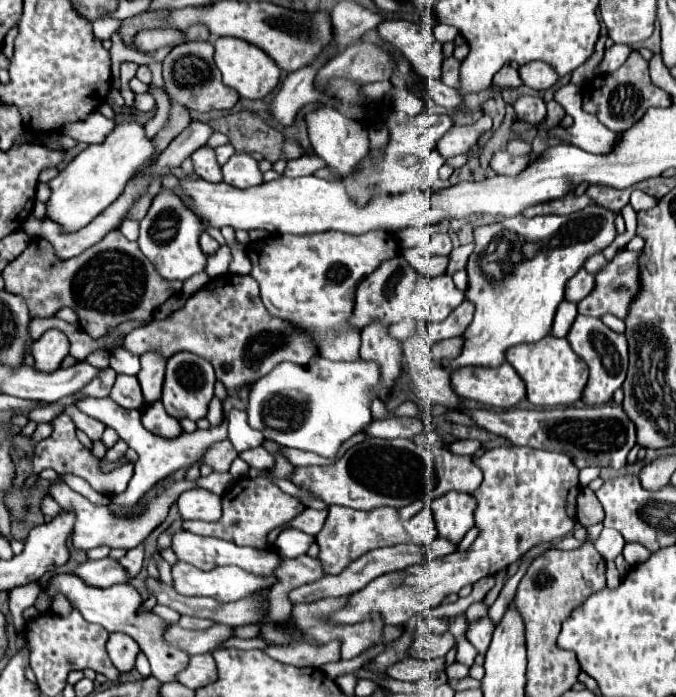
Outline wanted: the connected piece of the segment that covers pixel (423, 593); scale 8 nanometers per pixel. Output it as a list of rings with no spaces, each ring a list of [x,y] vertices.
[[[495,447],[475,457],[485,475],[483,483],[473,493],[477,501],[475,527],[479,535],[465,551],[455,551],[441,559],[423,565],[411,565],[403,571],[393,571],[373,579],[361,591],[349,595],[347,605],[335,611],[327,623],[355,625],[369,619],[379,619],[385,625],[403,625],[413,615],[425,613],[445,601],[449,593],[457,593],[465,585],[473,585],[483,577],[495,575],[515,563],[531,547],[569,535],[577,523],[579,469],[569,455],[531,447]]]

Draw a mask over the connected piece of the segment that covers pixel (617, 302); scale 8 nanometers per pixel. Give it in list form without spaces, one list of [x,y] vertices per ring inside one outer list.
[[[621,251],[615,255],[613,261],[609,261],[603,269],[599,269],[595,273],[595,287],[589,293],[589,297],[581,299],[577,303],[577,309],[581,315],[591,315],[591,317],[601,317],[605,313],[611,313],[619,319],[625,319],[627,311],[629,311],[629,303],[633,301],[633,297],[639,291],[639,273],[637,273],[637,255],[639,251]]]

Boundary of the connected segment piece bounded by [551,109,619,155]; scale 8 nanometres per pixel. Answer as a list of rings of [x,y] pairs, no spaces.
[[[583,109],[577,113],[573,127],[569,129],[557,127],[551,131],[551,135],[571,145],[577,145],[583,151],[589,151],[593,155],[609,155],[609,151],[613,151],[619,139],[619,133],[609,131],[607,127],[601,127],[597,117],[585,113]]]

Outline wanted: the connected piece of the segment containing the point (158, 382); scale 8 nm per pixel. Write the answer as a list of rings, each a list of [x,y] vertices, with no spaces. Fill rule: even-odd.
[[[157,353],[141,355],[141,371],[137,373],[137,379],[147,405],[161,399],[163,375],[165,375],[165,359],[161,355]]]

